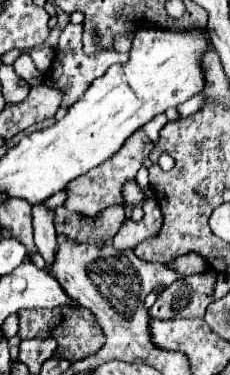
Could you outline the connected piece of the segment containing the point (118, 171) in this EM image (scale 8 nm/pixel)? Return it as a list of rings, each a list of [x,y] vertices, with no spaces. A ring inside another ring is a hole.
[[[139,129],[137,133],[133,133],[133,137],[129,137],[129,141],[125,141],[125,145],[109,161],[101,163],[99,167],[91,169],[89,173],[77,177],[77,181],[71,181],[67,185],[65,207],[69,211],[77,211],[77,213],[93,217],[93,215],[97,215],[99,211],[103,211],[109,205],[123,203],[123,199],[121,199],[121,185],[127,179],[133,179],[137,175],[139,167],[143,165],[143,159],[149,157],[151,149],[153,149],[153,141],[143,133],[143,129]]]

